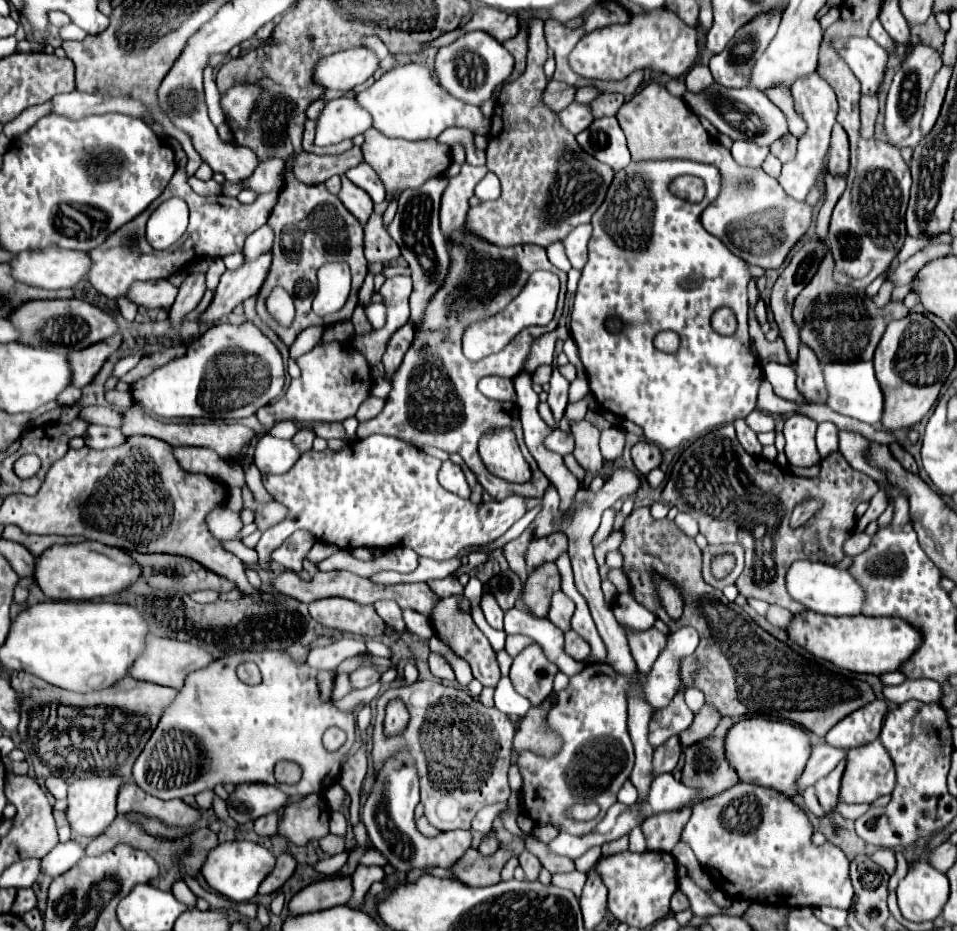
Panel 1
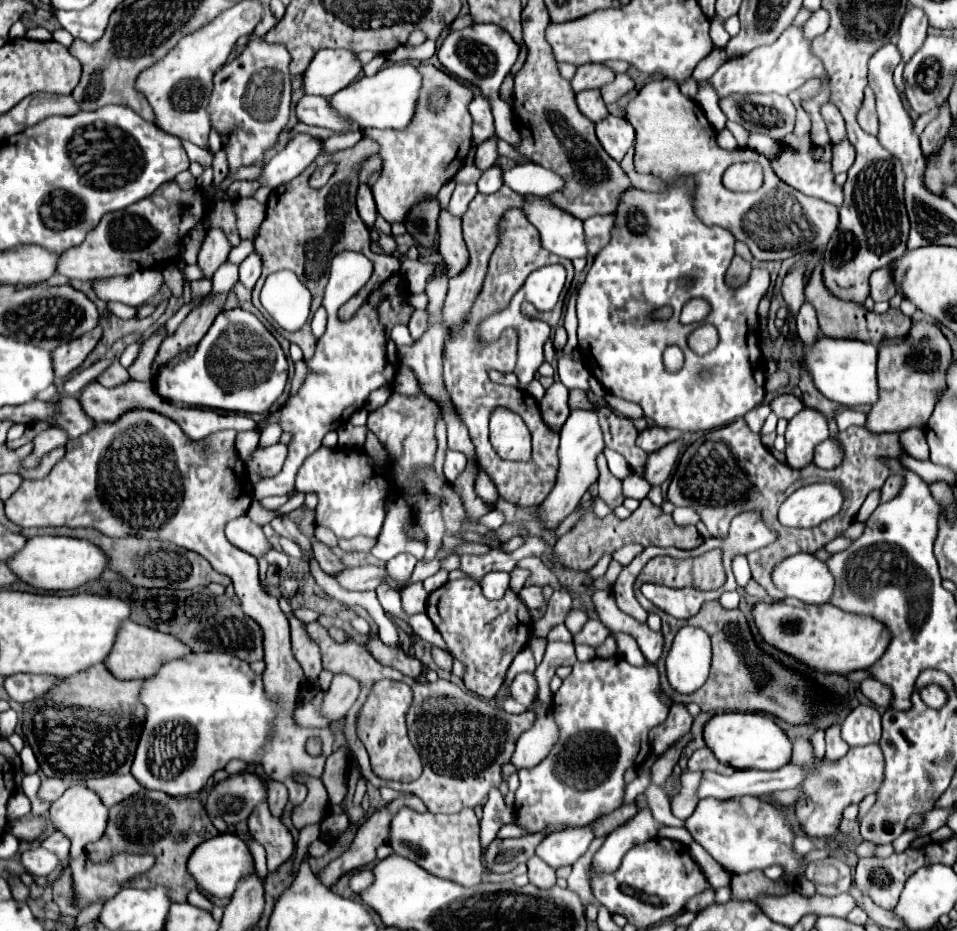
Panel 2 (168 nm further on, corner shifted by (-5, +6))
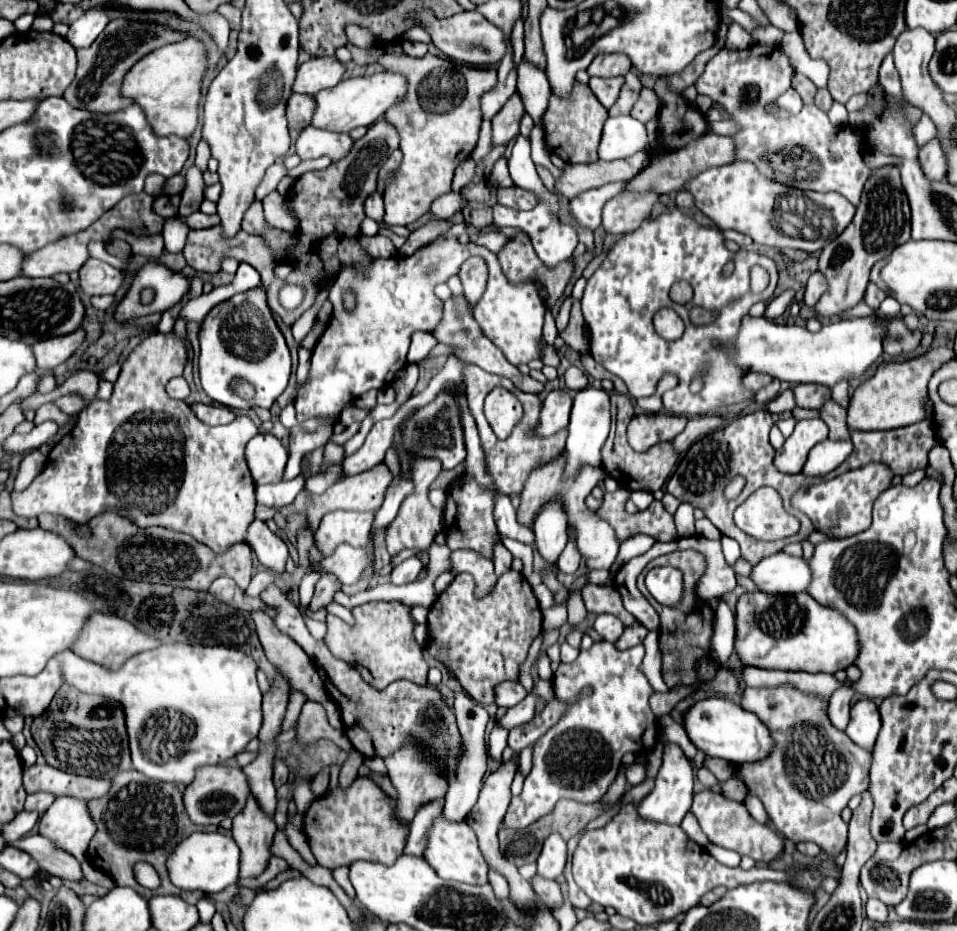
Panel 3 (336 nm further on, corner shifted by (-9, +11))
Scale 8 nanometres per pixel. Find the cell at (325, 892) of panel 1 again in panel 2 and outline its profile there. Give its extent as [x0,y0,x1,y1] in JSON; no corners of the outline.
[316,794,428,888]

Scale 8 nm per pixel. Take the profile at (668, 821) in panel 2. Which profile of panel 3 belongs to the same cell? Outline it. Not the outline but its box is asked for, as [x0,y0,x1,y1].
[624,763,646,787]

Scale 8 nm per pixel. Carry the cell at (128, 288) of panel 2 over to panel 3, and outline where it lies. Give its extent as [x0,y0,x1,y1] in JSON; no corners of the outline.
[78,257,122,295]

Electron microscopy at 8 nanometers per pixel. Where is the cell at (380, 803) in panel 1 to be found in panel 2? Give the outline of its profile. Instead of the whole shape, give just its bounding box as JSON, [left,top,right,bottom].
[388,806,482,886]

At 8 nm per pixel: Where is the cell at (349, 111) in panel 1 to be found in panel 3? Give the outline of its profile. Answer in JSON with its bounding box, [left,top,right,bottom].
[286,93,316,131]

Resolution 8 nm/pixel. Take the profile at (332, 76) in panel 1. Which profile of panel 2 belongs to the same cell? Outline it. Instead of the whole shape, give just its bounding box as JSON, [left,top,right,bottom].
[304,48,362,98]

